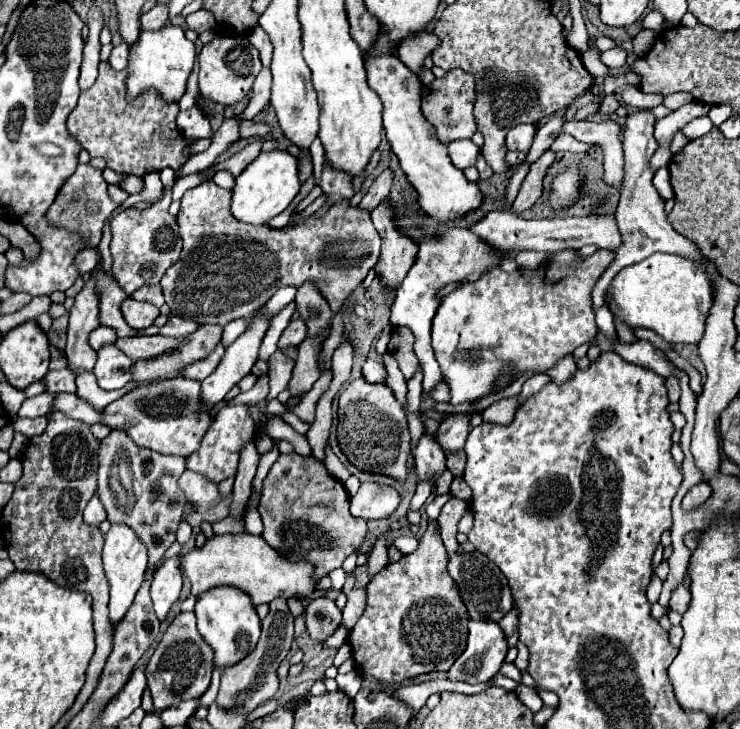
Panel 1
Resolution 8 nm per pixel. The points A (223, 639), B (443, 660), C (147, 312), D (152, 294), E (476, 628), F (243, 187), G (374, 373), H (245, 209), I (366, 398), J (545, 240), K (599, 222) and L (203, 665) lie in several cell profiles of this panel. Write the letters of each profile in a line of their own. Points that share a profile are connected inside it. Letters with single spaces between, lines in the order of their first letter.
A
B
C
D
E
F H
G
I
J K
L

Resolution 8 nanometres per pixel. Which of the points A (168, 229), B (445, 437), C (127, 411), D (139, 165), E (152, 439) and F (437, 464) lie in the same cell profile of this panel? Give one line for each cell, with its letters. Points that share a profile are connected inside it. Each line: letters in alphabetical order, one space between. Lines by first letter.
A
B
C E
D
F

